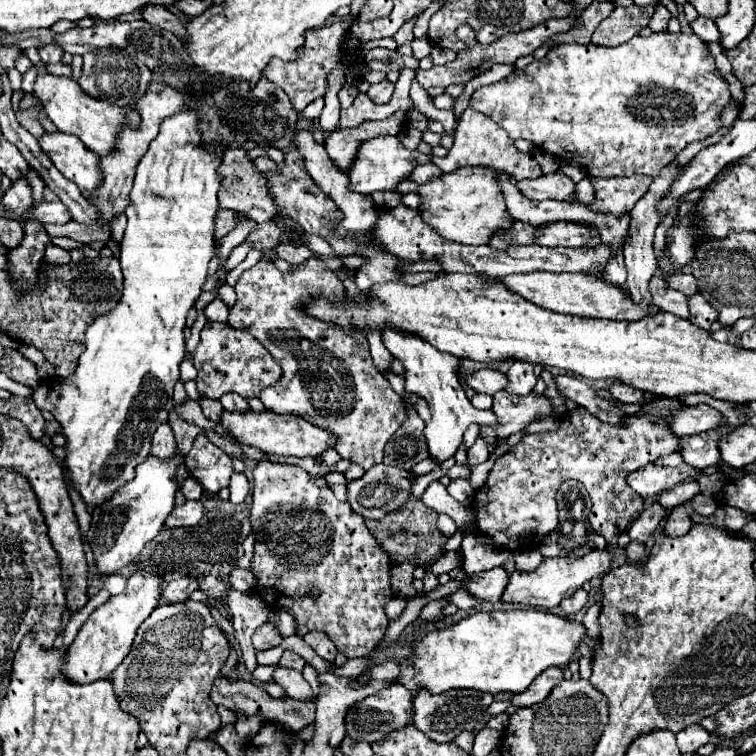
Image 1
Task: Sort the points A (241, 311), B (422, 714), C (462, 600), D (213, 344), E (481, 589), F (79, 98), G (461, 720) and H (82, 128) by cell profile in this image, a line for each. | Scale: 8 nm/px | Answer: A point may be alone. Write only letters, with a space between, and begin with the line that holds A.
A
B G
C
D
E
F H

